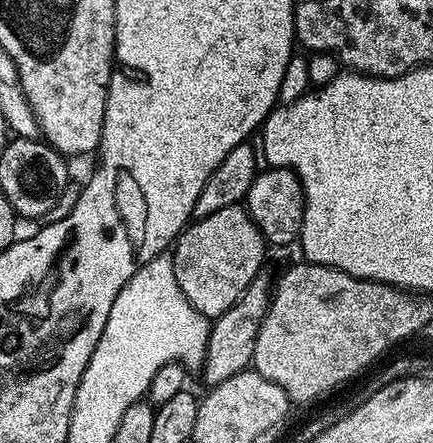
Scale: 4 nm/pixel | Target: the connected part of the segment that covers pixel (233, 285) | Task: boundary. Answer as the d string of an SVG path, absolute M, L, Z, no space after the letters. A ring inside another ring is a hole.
M233 204L216 214L195 219L182 229L172 248L174 273L183 297L203 317L215 318L233 307L244 295L246 287L263 271L260 254L268 254L268 246L260 246L262 234L252 230L252 217L244 218L240 206Z

